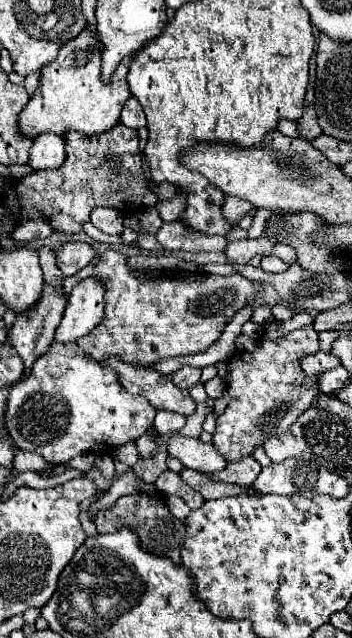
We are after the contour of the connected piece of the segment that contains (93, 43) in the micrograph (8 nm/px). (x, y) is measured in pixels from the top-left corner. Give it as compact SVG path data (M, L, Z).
M82 30L74 40L60 48L56 60L40 70L40 86L28 106L20 112L18 132L22 136L36 138L44 132L64 134L70 130L94 136L114 128L120 122L120 110L130 96L126 74L132 58L126 58L114 72L112 84L104 86L100 80L100 52L102 46L98 38L92 38L88 30Z

